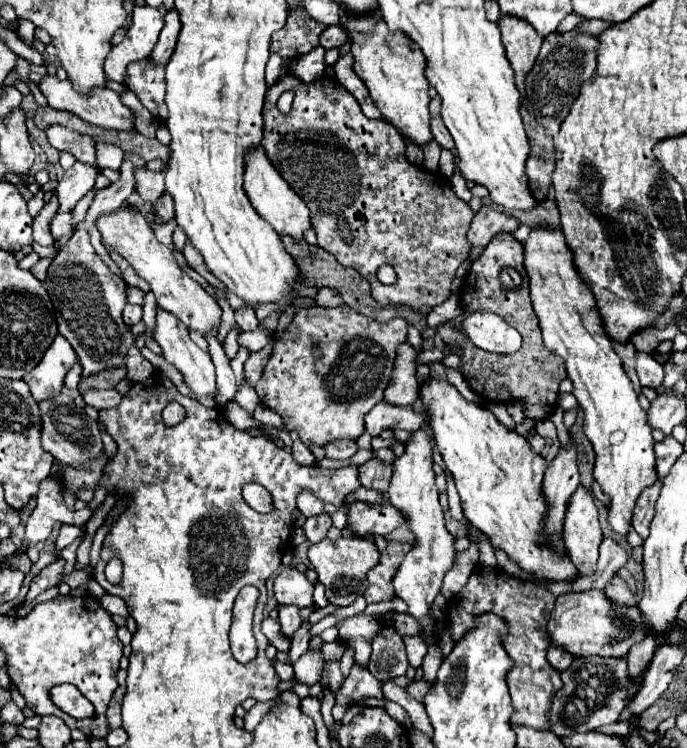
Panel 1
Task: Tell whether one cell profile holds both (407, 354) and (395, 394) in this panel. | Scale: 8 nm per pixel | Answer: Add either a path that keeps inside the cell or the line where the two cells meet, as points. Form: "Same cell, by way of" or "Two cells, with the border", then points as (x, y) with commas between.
Same cell, by way of (404, 374)

